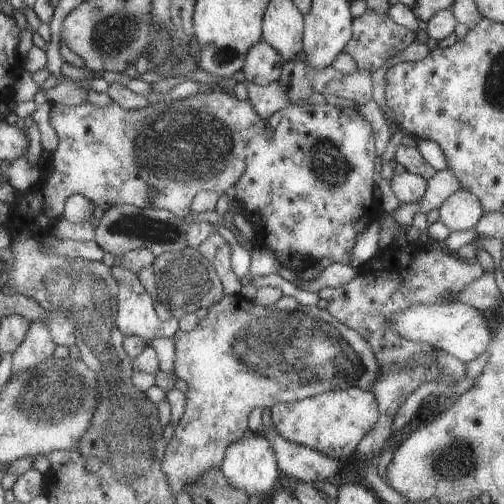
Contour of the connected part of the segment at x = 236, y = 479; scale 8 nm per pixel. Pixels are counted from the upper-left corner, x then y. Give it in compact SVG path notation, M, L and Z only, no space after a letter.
M248 431L242 439L226 448L221 469L224 476L236 488L244 488L248 496L260 496L262 501L271 498L276 491L276 478L278 478L278 466L276 466L276 452L271 441L260 431Z

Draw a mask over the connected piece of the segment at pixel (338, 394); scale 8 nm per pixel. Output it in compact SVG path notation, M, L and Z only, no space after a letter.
M358 387L322 392L306 399L280 402L271 407L271 417L282 438L314 448L330 458L347 462L359 443L379 420L379 399L375 392Z

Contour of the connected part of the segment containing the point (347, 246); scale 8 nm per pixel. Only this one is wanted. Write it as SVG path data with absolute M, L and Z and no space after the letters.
M289 104L286 108L275 112L267 120L267 131L262 136L255 136L251 140L247 147L247 170L244 171L242 178L238 183L232 187L231 192L234 198L240 200L242 204L243 214L250 221L250 224L255 230L255 242L254 244L262 246L262 248L270 248L276 252L276 258L280 262L280 266L283 266L284 258L280 256L278 250L282 250L282 244L286 244L286 250L292 254L302 254L300 260L304 260L304 264L308 262L318 262L322 258L330 258L332 262L342 262L342 264L349 264L352 258L352 250L354 250L354 244L356 244L356 238L366 230L366 226L378 218L378 214L382 212L380 208L380 200L374 196L374 170L376 170L376 151L378 146L374 146L374 132L370 128L370 122L362 118L360 112L356 112L350 106L343 108L324 104L305 104L302 106L296 106L295 104Z

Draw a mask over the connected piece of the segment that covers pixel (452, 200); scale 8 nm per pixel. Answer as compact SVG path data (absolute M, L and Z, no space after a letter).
M466 189L448 196L439 210L439 221L451 231L474 228L484 214L482 202Z

